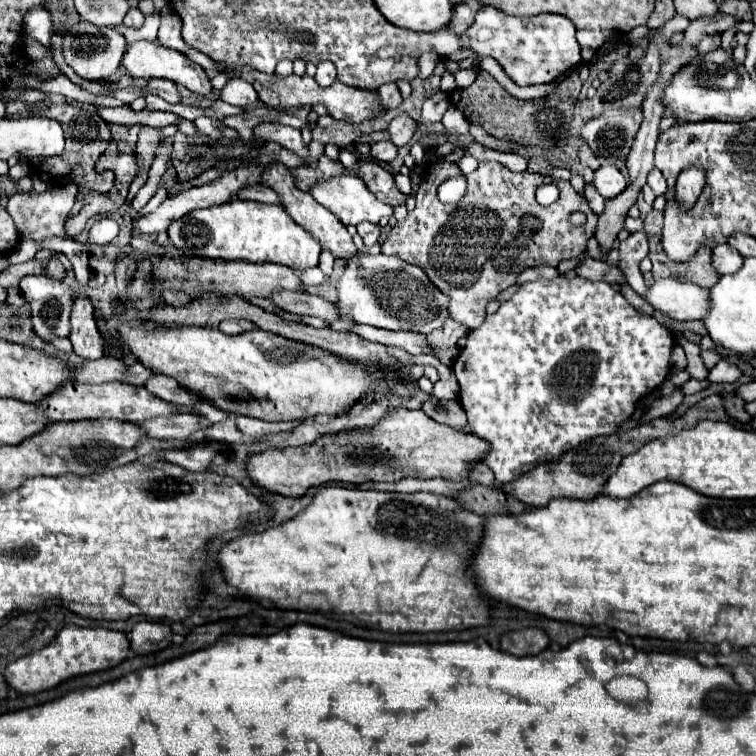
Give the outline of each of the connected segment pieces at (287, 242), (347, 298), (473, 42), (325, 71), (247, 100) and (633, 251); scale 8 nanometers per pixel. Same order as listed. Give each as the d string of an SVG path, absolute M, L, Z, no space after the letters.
M236 200L206 210L194 210L186 218L170 224L168 236L178 250L190 256L212 260L246 260L254 264L278 262L296 270L316 266L322 250L320 242L298 226L282 206L250 200Z
M366 252L352 256L346 262L344 274L336 284L336 292L338 292L338 300L336 300L338 314L342 318L354 320L356 324L368 324L368 326L376 326L384 330L410 330L410 332L428 334L440 328L448 320L446 296L442 296L442 292L438 292L434 284L430 284L428 276L418 266L402 262L402 258L396 258L396 256L386 256L386 254L370 256Z
M482 6L476 14L476 22L466 30L466 44L476 54L492 56L494 60L498 60L504 72L518 86L554 82L564 72L576 68L582 62L580 44L576 40L576 28L570 18L560 14L516 18L502 10Z
M320 62L318 66L316 66L316 82L320 84L320 86L330 86L334 80L336 80L336 68L334 68L334 64L330 64L330 62Z
M230 78L226 82L226 86L220 90L220 100L228 102L232 106L246 108L258 100L258 94L256 94L254 86L244 82L242 78Z
M646 232L630 234L624 242L620 242L618 254L620 254L618 268L626 276L626 282L642 296L646 292L646 284L644 284L644 278L642 278L642 272L640 272L638 266L648 256L648 236L646 236Z

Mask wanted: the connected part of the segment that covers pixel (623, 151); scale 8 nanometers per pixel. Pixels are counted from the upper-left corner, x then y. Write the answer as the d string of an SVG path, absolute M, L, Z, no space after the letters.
M606 110L578 130L590 150L604 160L626 158L642 122L642 110Z

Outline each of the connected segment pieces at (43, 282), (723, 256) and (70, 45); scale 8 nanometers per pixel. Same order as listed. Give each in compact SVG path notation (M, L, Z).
M24 276L18 286L32 306L32 326L36 336L46 342L68 338L74 292L48 276Z
M718 244L712 250L712 264L720 276L722 274L734 274L742 268L744 256L736 248L730 248L728 244Z
M90 22L74 24L62 42L62 54L66 64L84 80L108 80L116 74L122 54L126 52L126 40L114 28L98 28Z

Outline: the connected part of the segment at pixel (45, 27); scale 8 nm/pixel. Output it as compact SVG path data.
M42 6L30 8L24 16L24 32L28 32L32 38L36 38L42 46L50 48L50 36L54 34L54 28L52 28L48 10Z

